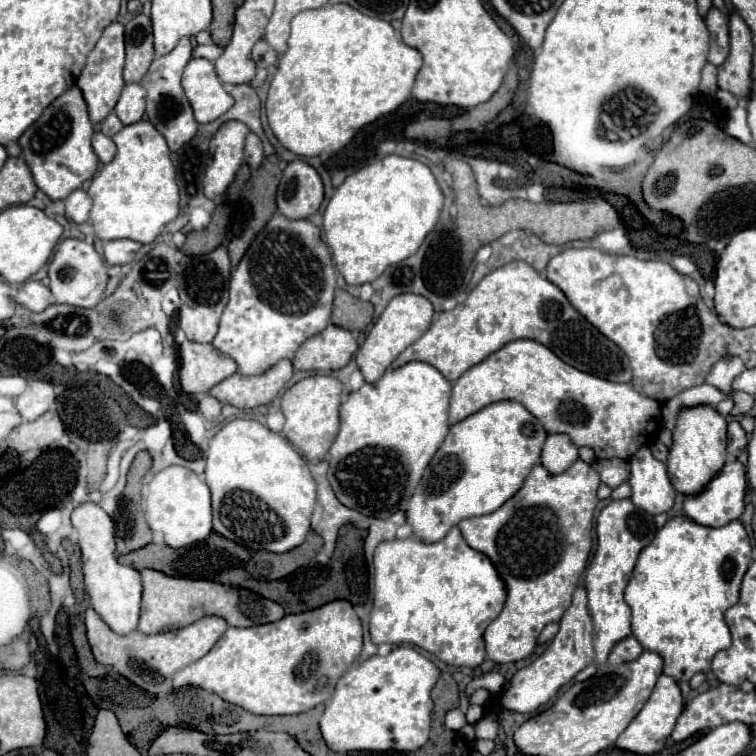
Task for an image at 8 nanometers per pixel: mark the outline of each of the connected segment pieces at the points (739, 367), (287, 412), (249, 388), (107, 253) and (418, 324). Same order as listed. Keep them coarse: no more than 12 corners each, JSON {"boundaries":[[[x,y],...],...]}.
{"boundaries":[[[724,356],[706,376],[706,384],[732,394],[732,382],[744,372],[740,358]],[[314,374],[282,396],[282,436],[312,464],[338,434],[340,380]],[[280,360],[260,376],[238,372],[210,390],[236,408],[270,404],[292,378]],[[110,240],[104,258],[110,266],[130,264],[142,244],[134,240]],[[400,294],[358,348],[366,382],[376,382],[426,332],[434,308]]]}

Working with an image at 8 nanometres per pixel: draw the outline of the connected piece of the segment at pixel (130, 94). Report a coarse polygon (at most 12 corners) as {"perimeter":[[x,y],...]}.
{"perimeter":[[126,84],[114,112],[122,124],[144,116],[146,90]]}

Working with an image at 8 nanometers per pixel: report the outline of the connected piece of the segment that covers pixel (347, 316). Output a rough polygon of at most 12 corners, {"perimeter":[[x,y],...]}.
{"perimeter":[[346,290],[334,298],[332,324],[364,332],[372,322],[370,302]]}

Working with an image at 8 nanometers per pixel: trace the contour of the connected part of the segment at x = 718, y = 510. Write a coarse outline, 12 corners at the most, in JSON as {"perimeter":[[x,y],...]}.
{"perimeter":[[738,460],[698,496],[686,496],[684,516],[708,528],[744,512],[746,474]]}

